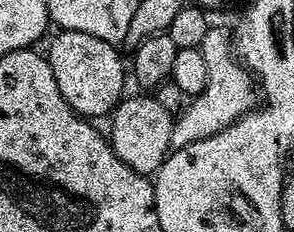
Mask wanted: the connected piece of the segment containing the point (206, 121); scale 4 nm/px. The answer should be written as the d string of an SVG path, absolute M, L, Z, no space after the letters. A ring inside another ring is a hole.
M217 24L210 25L207 36L203 36L200 50L203 52L203 60L207 60L207 88L203 88L203 92L196 95L174 121L174 147L186 146L207 136L215 136L223 128L249 113L259 102L259 90L255 85L255 79L235 55L233 39L228 29L225 31Z

